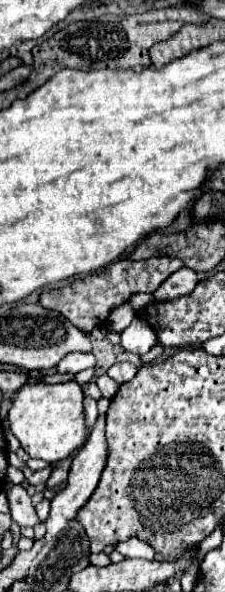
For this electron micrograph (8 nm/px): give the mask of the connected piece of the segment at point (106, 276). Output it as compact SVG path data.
M150 257L144 261L130 261L130 259L120 259L112 265L108 265L102 271L92 273L86 279L76 279L62 289L50 289L44 291L40 297L40 303L46 309L60 311L68 321L72 321L78 329L82 331L92 331L94 327L100 327L106 323L106 317L110 311L130 299L132 293L136 291L150 291L154 293L162 281L166 281L174 271L184 267L184 263L178 257Z

